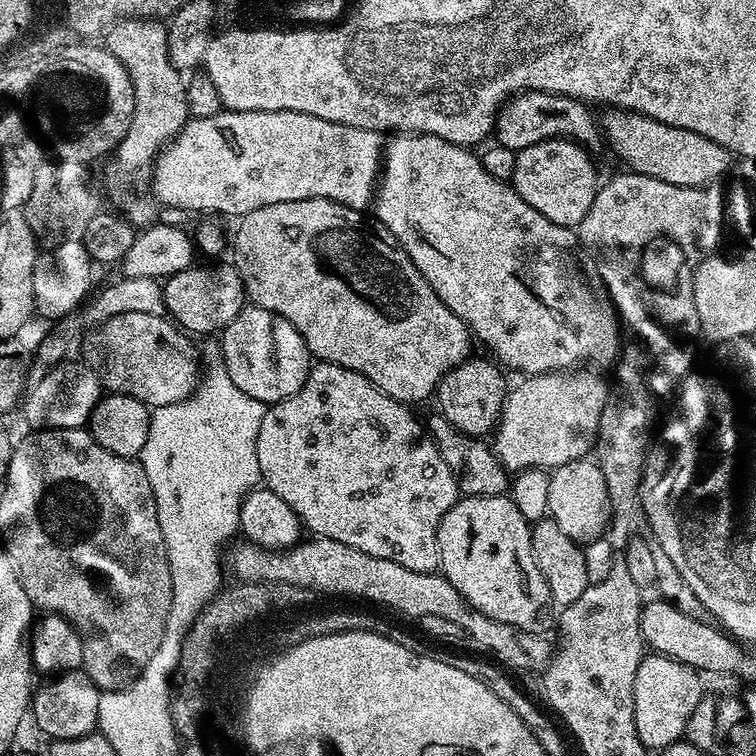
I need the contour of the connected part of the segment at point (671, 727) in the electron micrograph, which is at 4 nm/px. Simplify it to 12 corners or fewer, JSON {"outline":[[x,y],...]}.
{"outline":[[645,655],[634,726],[647,748],[684,736],[706,695],[701,673]]}

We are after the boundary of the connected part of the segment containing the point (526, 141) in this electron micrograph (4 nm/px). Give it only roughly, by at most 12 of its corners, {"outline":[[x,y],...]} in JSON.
{"outline":[[518,92],[494,129],[516,153],[547,140],[602,140],[597,113],[553,92]]}

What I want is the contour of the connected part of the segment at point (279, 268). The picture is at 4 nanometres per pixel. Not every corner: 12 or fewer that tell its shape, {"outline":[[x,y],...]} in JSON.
{"outline":[[373,216],[239,217],[244,295],[401,404],[467,324]]}

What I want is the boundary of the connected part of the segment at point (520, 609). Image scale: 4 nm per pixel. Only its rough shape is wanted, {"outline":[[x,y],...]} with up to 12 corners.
{"outline":[[511,495],[457,499],[439,571],[486,618],[549,631],[550,586]]}

